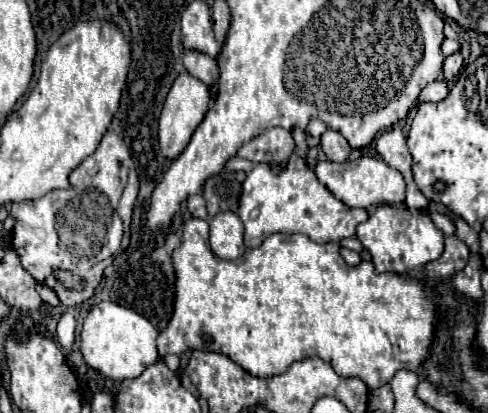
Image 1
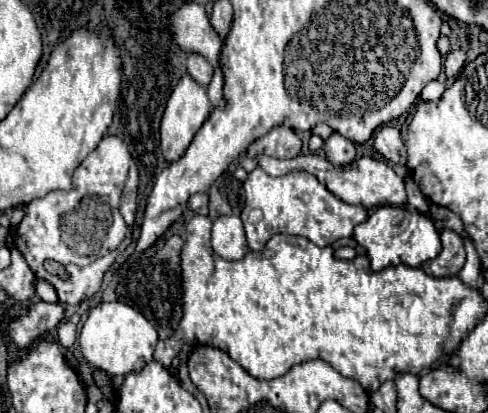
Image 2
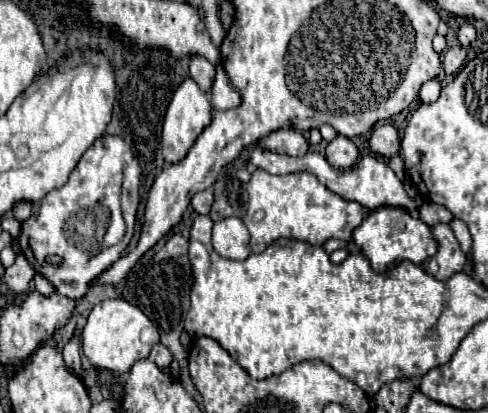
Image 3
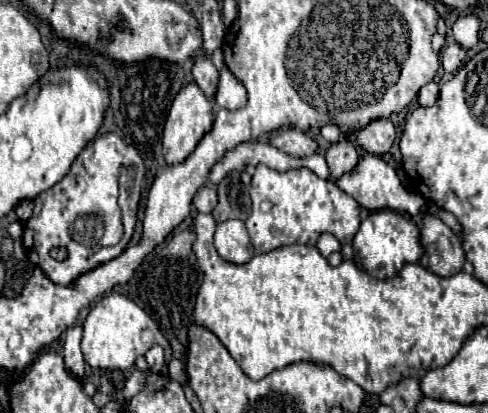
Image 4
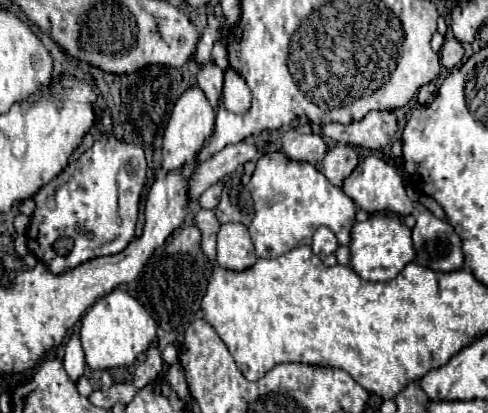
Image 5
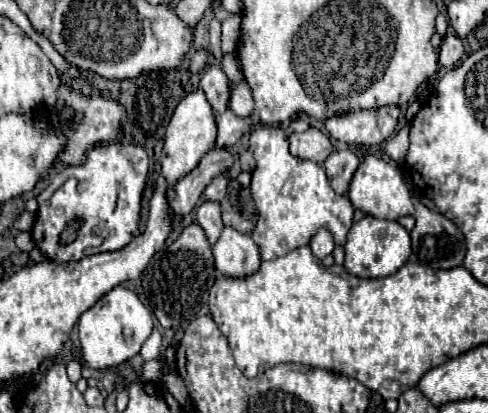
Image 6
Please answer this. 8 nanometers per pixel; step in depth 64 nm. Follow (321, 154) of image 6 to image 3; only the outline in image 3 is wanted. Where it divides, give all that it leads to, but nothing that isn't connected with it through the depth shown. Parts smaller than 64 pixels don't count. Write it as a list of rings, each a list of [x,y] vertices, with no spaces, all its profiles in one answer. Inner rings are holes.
[[[282,128],[282,130],[270,132],[262,140],[258,140],[258,146],[274,154],[286,154],[286,156],[302,156],[308,152],[306,138],[302,136],[302,132],[294,128]]]

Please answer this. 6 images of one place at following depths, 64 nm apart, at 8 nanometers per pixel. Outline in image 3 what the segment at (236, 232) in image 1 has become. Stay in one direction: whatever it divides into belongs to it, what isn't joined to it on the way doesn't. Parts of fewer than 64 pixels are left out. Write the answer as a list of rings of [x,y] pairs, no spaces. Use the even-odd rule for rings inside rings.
[[[224,218],[214,222],[212,246],[214,250],[228,260],[246,260],[250,254],[248,230],[240,218]]]

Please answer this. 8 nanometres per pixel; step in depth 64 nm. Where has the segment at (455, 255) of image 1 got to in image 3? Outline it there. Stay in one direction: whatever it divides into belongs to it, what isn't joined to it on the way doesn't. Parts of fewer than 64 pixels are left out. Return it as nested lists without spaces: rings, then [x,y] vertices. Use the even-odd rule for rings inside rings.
[[[436,224],[432,228],[434,238],[438,240],[438,252],[434,256],[434,260],[438,262],[438,280],[448,280],[452,274],[462,272],[464,264],[466,264],[466,256],[452,232],[452,228],[448,224]]]

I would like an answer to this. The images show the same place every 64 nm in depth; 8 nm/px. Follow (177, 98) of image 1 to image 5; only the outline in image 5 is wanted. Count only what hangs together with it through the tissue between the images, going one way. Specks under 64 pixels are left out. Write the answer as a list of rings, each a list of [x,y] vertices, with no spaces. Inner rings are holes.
[[[194,86],[194,88],[188,88],[174,104],[172,108],[172,114],[170,114],[170,120],[166,124],[166,130],[164,130],[164,148],[162,148],[162,168],[166,172],[170,170],[176,170],[180,168],[182,164],[188,164],[188,162],[194,162],[198,150],[204,146],[204,142],[210,138],[212,130],[214,130],[214,108],[210,106],[208,98],[204,96],[204,92]]]

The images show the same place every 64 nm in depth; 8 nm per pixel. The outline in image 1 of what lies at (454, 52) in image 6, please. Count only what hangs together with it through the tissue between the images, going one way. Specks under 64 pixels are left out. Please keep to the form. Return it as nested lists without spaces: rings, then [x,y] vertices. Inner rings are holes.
[[[456,52],[456,54],[452,54],[452,56],[448,56],[446,60],[444,60],[444,78],[446,78],[446,82],[448,84],[452,84],[452,82],[456,82],[456,78],[458,78],[458,74],[460,74],[460,70],[464,68],[464,58],[462,58],[462,54],[460,52]]]

